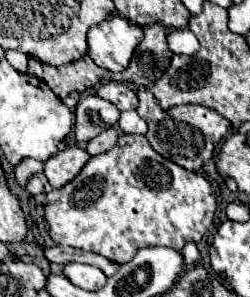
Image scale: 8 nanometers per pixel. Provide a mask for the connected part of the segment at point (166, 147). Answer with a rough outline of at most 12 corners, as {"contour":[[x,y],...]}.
{"contour":[[141,88],[137,114],[151,148],[199,172],[229,120],[201,104],[163,110]]}

